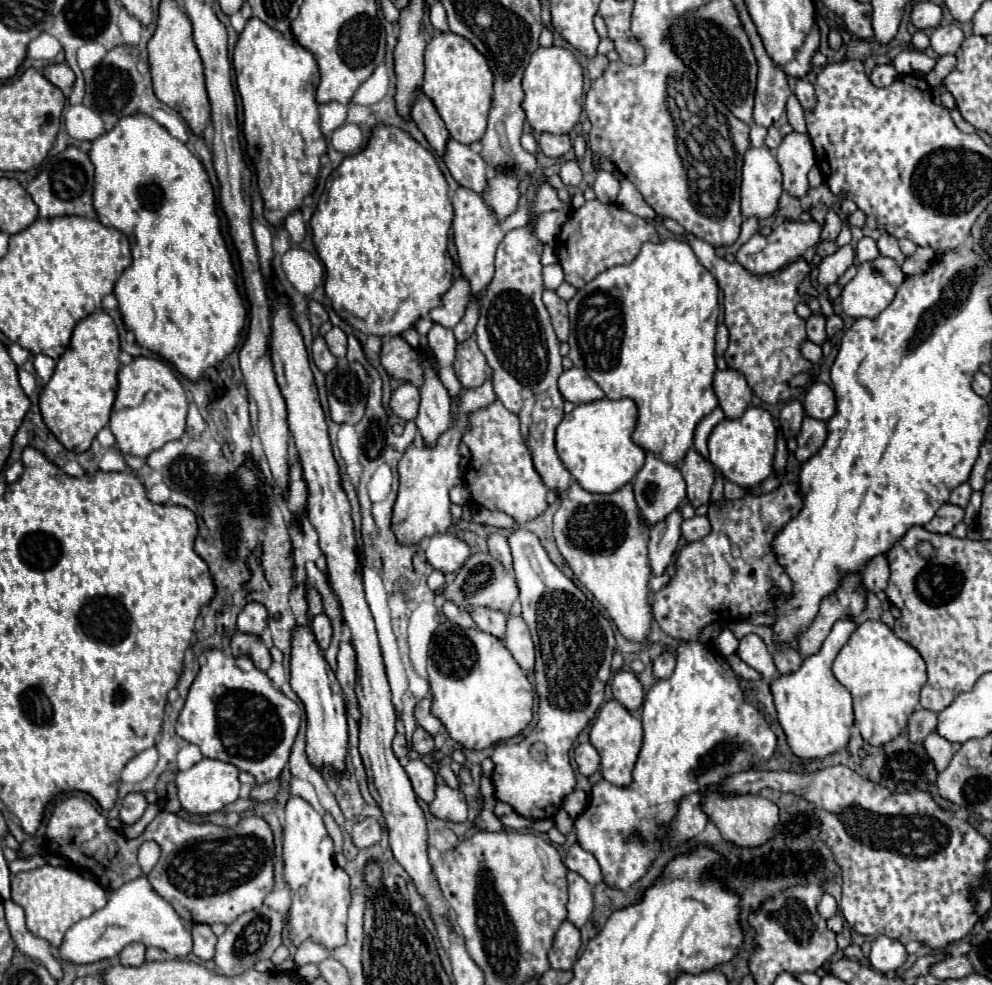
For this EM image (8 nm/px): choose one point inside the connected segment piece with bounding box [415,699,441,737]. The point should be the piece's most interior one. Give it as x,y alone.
424,718

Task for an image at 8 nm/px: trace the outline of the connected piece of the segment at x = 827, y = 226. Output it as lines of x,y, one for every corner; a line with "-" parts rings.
829,211
827,219
823,223
823,235
821,235
821,239
823,241
835,241
837,235
839,235
839,231
841,231
841,227
843,227
843,223
841,223
839,215
835,211

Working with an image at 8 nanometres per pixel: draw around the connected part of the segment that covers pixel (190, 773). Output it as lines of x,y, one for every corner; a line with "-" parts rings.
201,759
187,771
179,771
175,777
175,785
179,791
181,807
189,813
215,813
225,805
231,805
239,799
239,769
231,763
223,763
217,759

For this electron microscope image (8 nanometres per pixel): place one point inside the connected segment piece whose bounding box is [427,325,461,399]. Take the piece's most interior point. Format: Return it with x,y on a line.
442,341

